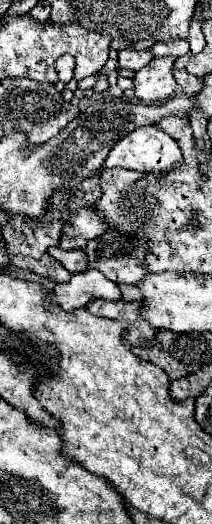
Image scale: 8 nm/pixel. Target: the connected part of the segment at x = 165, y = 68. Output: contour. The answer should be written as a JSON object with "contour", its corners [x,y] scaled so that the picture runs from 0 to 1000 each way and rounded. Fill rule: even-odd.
{"contour":[[[726,109],[632,143],[632,181],[670,197],[736,197],[821,185],[830,151],[811,143],[830,109]]]}

